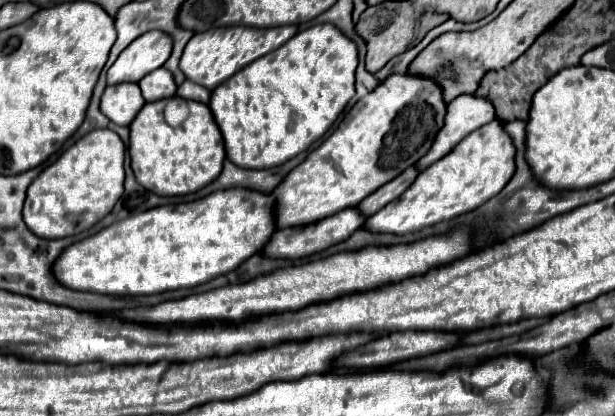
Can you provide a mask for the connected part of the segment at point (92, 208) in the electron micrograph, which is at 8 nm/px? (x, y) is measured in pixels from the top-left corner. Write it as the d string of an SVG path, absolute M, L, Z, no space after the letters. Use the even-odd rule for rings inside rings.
M97 128L75 142L63 156L43 170L29 186L23 218L41 238L77 236L105 218L123 194L125 144L109 128Z

